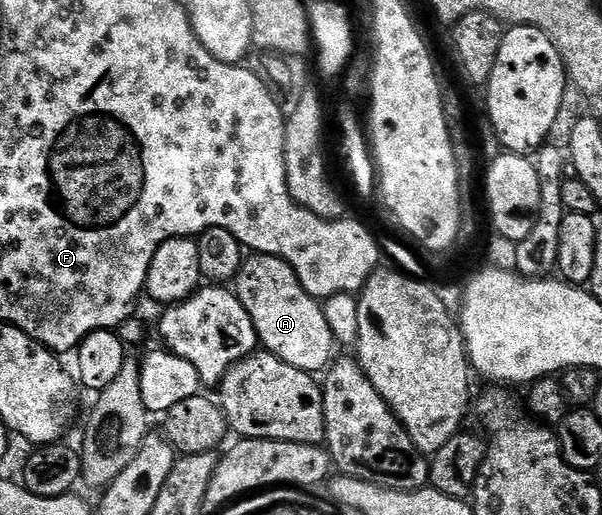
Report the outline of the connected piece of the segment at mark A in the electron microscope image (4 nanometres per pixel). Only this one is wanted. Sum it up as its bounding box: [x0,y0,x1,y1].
[235,254,335,373]

